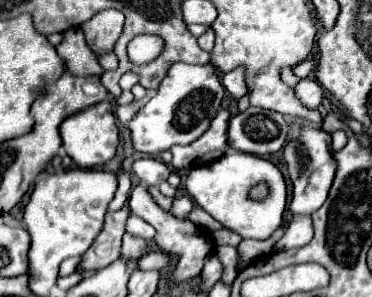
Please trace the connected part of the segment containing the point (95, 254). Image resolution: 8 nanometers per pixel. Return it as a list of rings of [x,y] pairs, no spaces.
[[[124,205],[120,211],[112,211],[106,215],[100,235],[94,239],[92,247],[82,255],[78,273],[90,273],[90,271],[104,269],[114,259],[120,257],[120,245],[122,245],[122,235],[126,231],[128,213],[130,209],[128,205]]]

